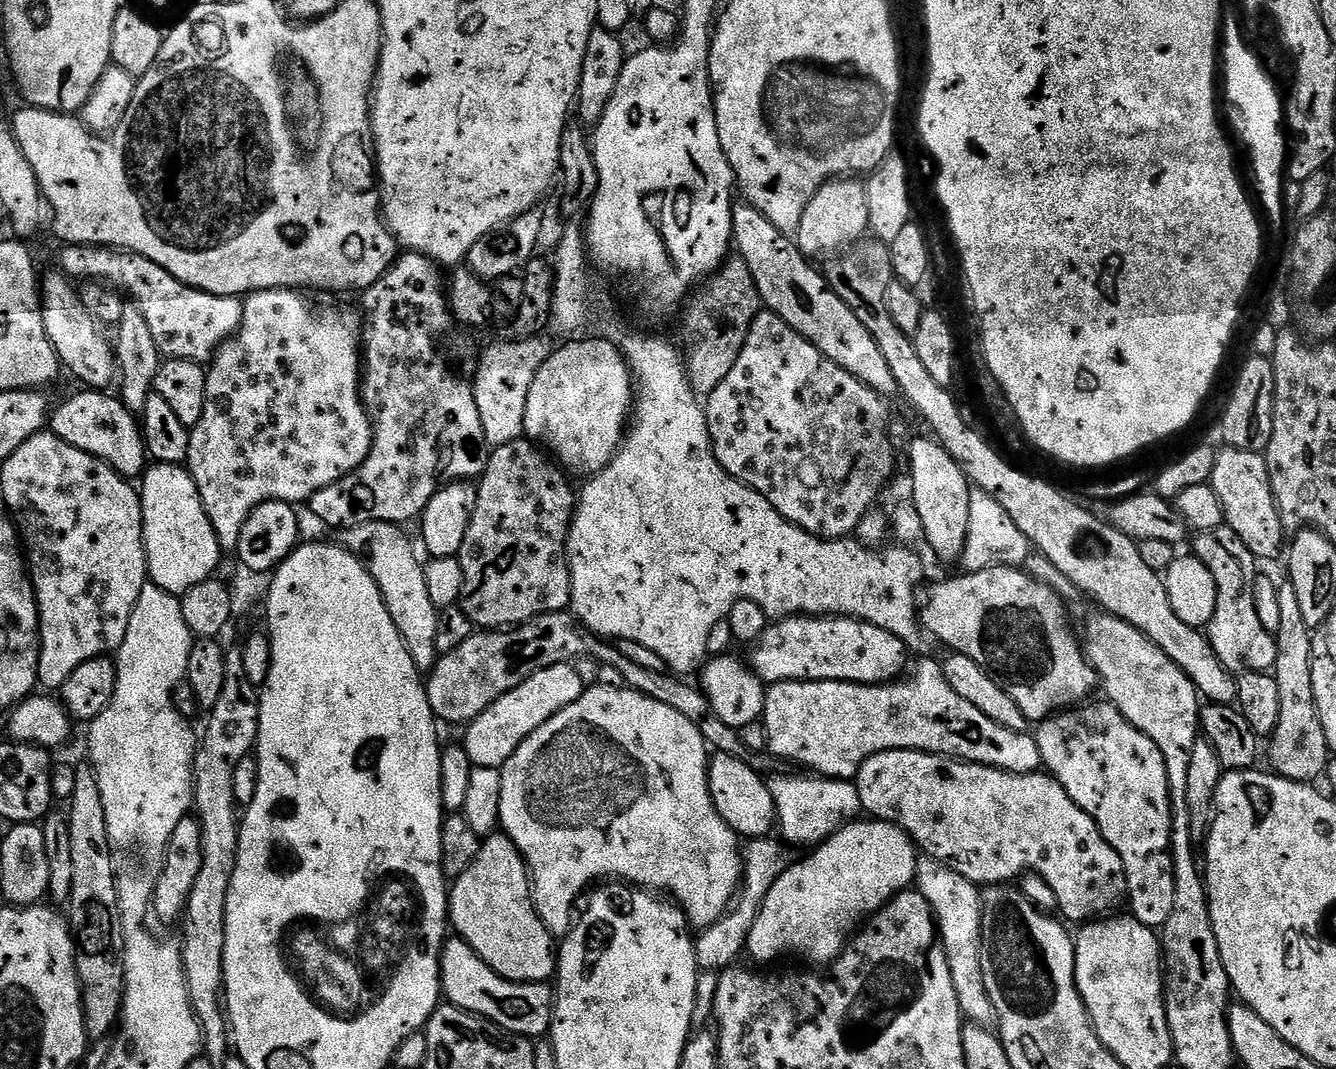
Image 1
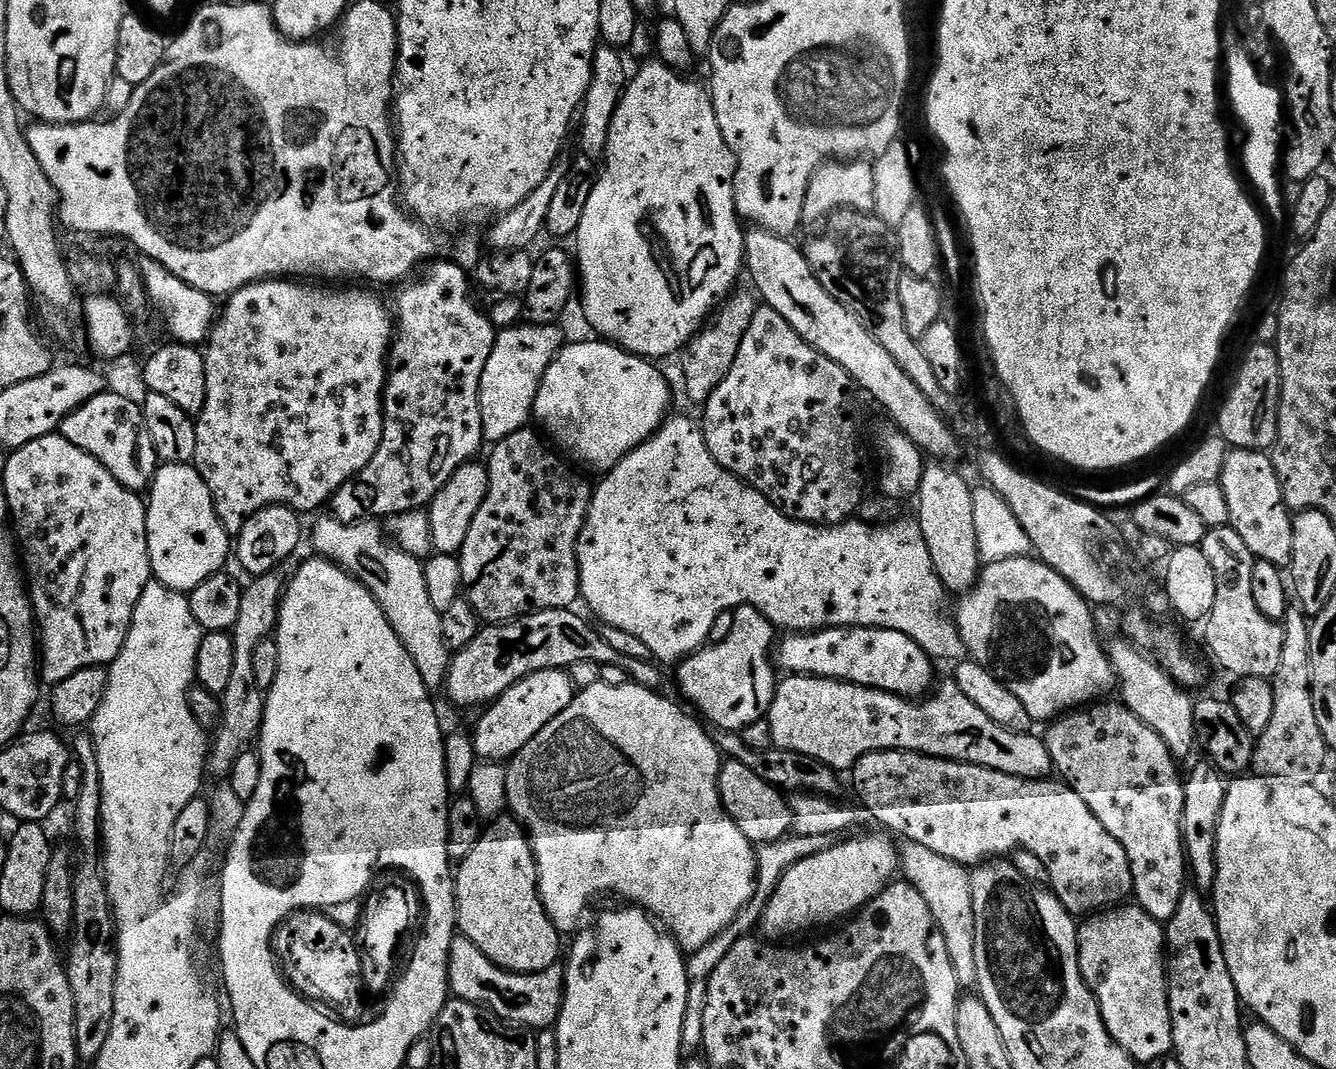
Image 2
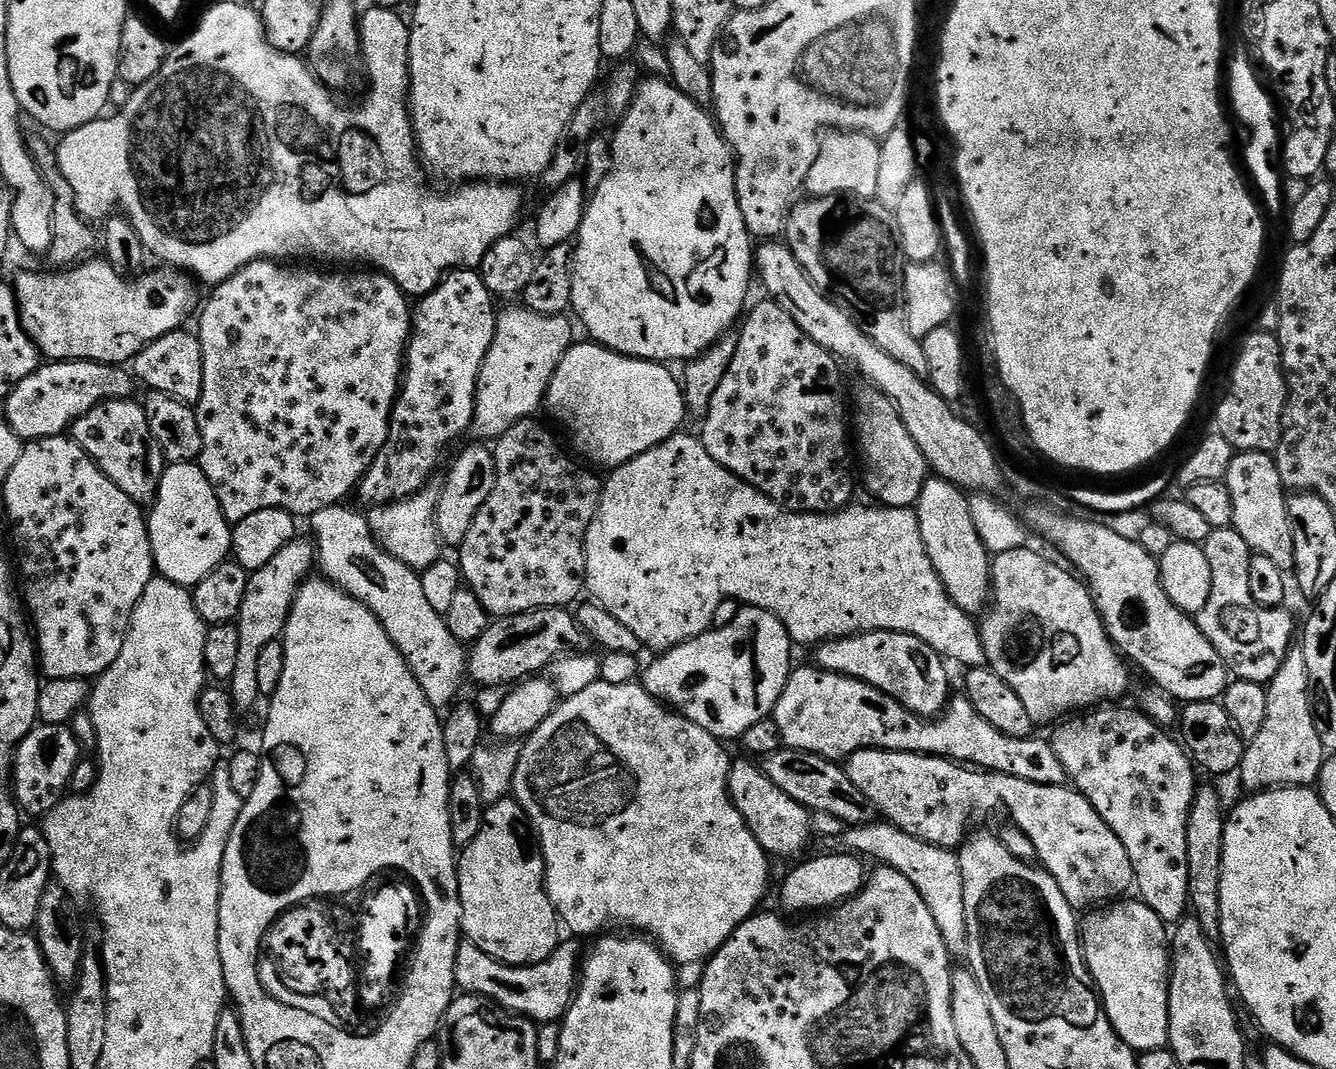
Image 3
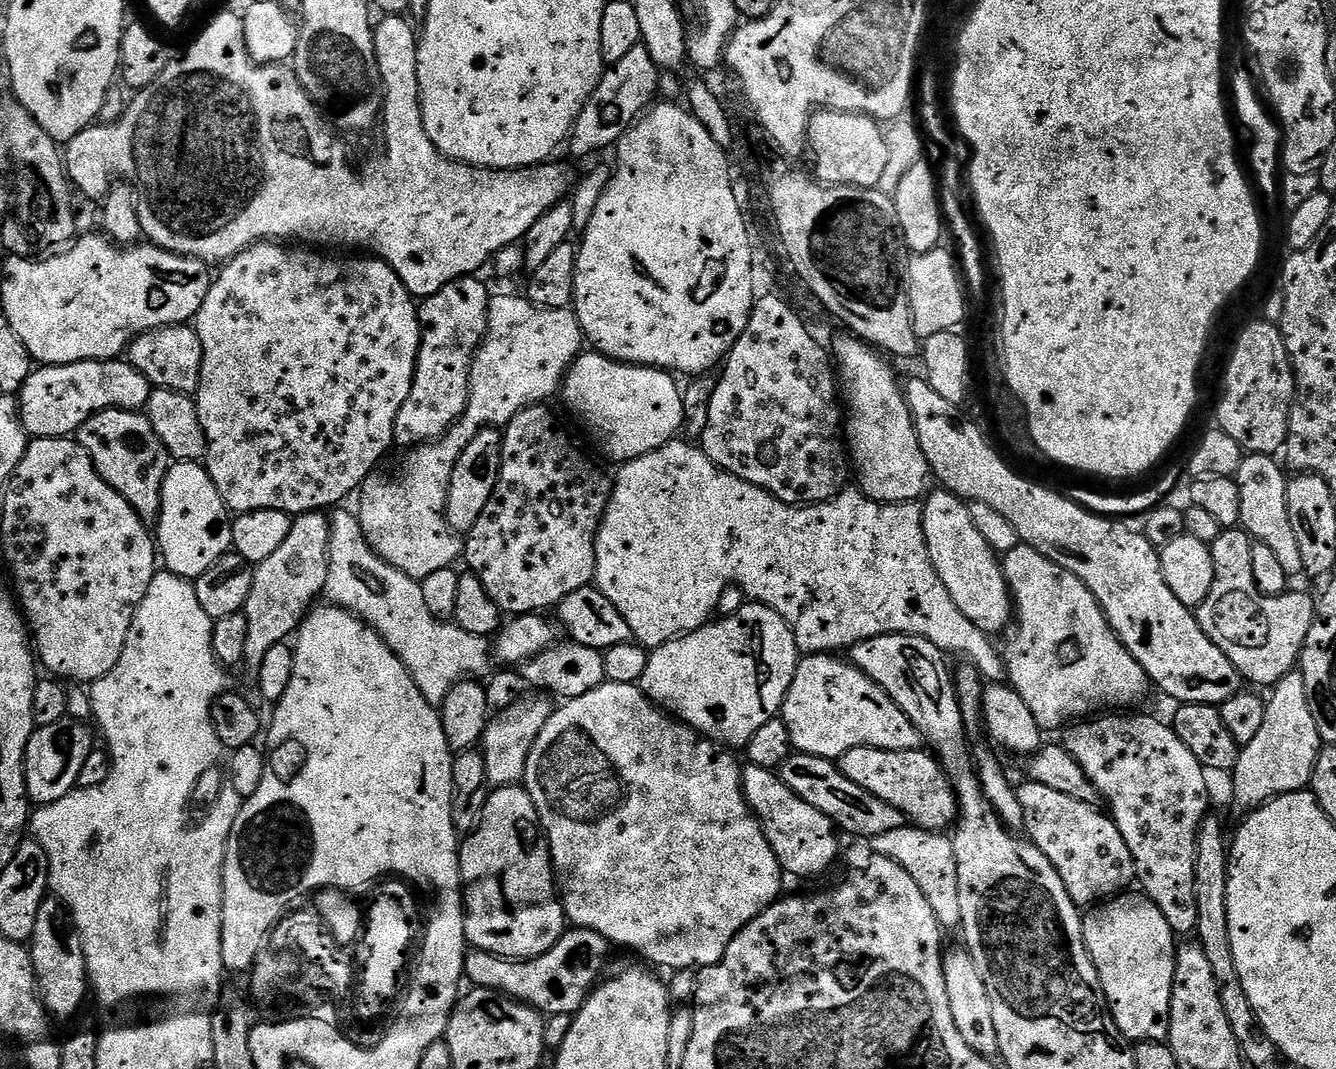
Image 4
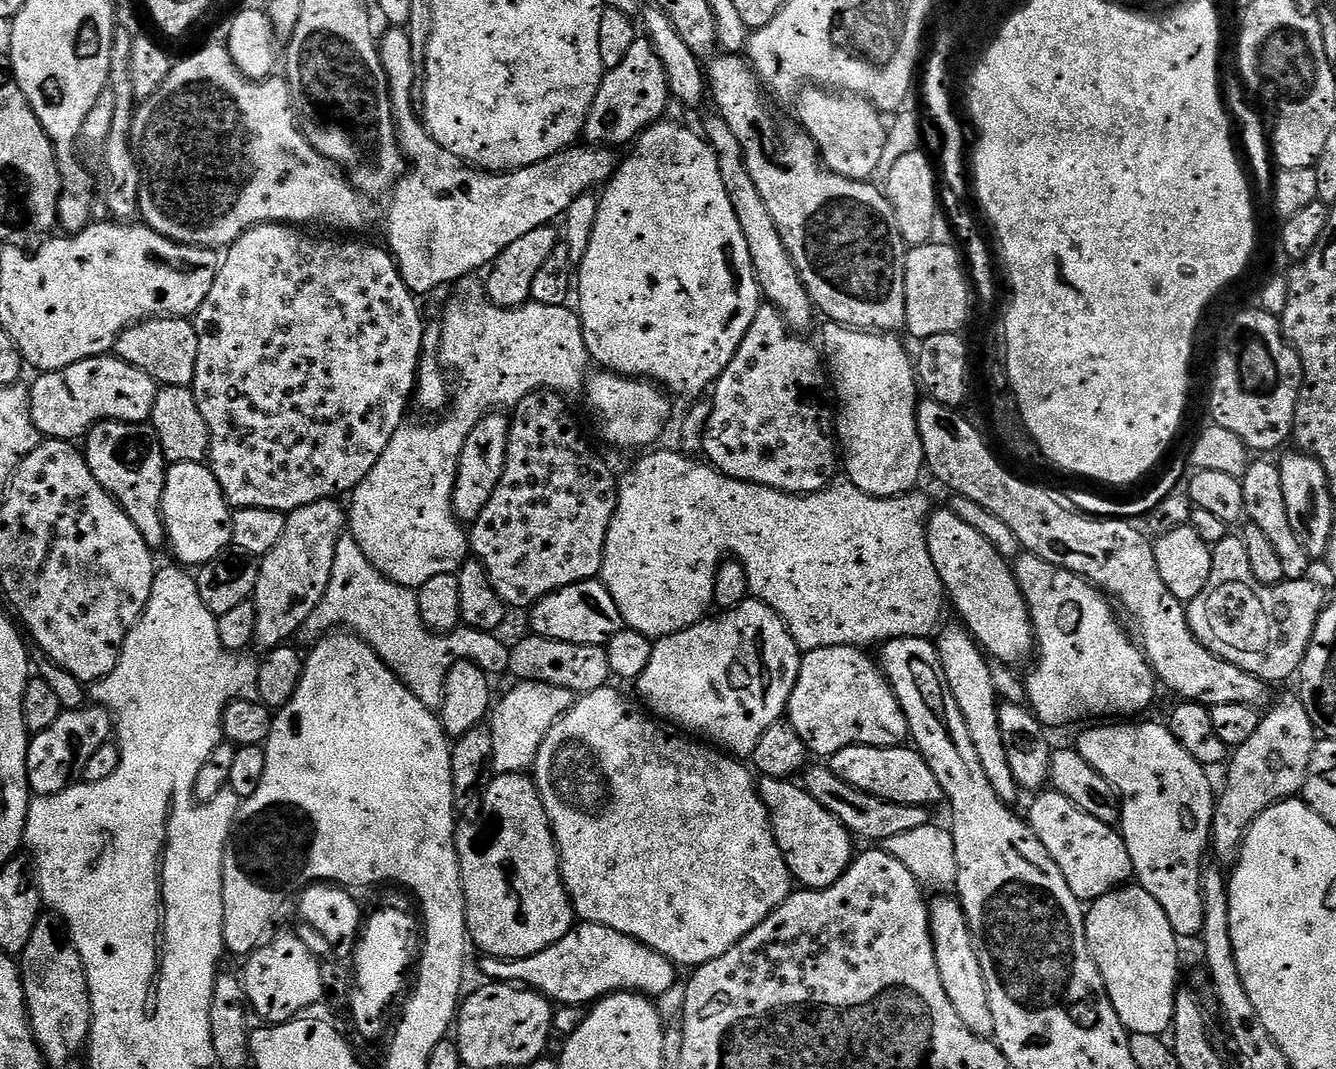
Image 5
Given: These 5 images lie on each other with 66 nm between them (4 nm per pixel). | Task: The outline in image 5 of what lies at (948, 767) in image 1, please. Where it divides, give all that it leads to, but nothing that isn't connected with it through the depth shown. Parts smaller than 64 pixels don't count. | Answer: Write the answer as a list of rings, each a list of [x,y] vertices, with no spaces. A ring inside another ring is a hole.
[[[861,744],[846,746],[833,754],[830,758],[830,767],[834,774],[838,774],[838,778],[850,782],[850,786],[866,790],[866,794],[874,794],[883,800],[923,808],[941,803],[942,800],[938,778],[934,778],[930,766],[926,766],[920,753],[908,746],[898,748],[875,748]],[[1044,790],[1032,804],[1028,820],[1032,823],[1035,839],[1046,846],[1049,856],[1069,883],[1070,890],[1081,902],[1102,898],[1113,888],[1129,883],[1132,871],[1132,854],[1126,850],[1124,838],[1113,825],[1090,818],[1086,810],[1074,806],[1070,798],[1055,790]]]

